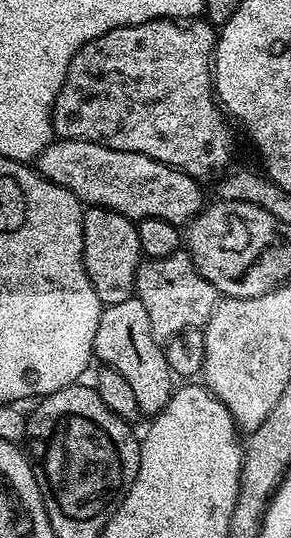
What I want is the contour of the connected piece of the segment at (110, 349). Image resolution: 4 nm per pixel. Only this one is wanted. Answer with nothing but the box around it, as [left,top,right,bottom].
[94,296,176,415]

